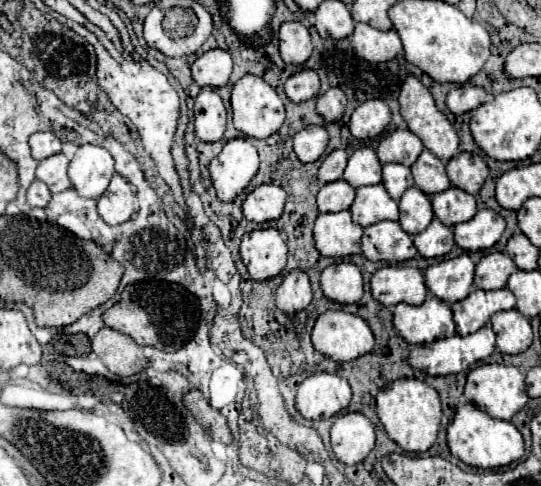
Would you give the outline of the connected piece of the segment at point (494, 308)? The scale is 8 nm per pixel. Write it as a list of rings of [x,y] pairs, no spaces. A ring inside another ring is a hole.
[[[508,287],[496,291],[474,289],[466,299],[456,301],[452,305],[456,333],[470,335],[480,327],[484,327],[494,313],[514,307],[516,307],[516,297]]]

